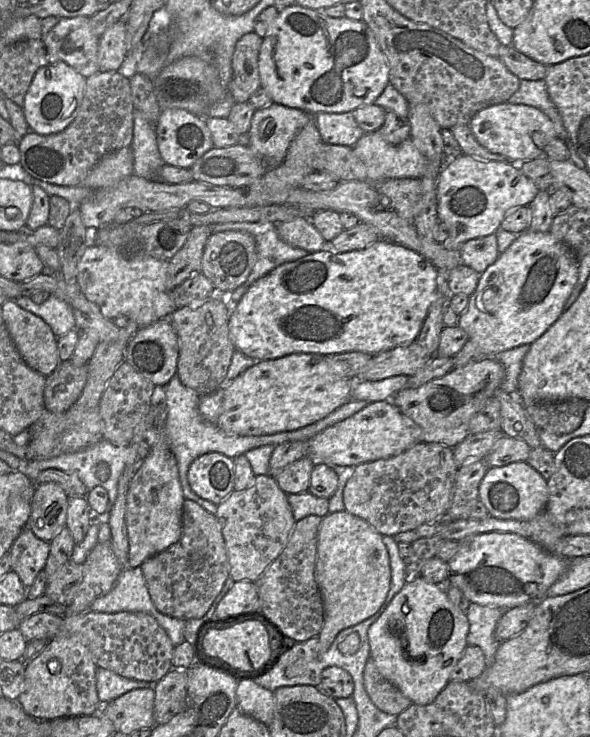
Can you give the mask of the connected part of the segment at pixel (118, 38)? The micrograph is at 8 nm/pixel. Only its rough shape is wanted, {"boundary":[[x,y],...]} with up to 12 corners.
{"boundary":[[123,19],[98,45],[99,71],[118,71],[127,54]]}

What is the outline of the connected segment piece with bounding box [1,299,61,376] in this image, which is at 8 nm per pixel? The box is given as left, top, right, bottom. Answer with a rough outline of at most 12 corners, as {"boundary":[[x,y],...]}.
{"boundary":[[8,299],[8,332],[23,360],[50,375],[57,337],[39,316]]}

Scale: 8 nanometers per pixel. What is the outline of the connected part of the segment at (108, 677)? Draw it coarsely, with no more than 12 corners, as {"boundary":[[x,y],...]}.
{"boundary":[[97,667],[102,705],[135,689],[156,683],[134,680]]}

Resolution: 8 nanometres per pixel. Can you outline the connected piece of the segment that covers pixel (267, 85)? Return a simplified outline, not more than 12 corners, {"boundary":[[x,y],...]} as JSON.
{"boundary":[[282,6],[261,87],[310,114],[373,104],[387,60],[362,20]]}

